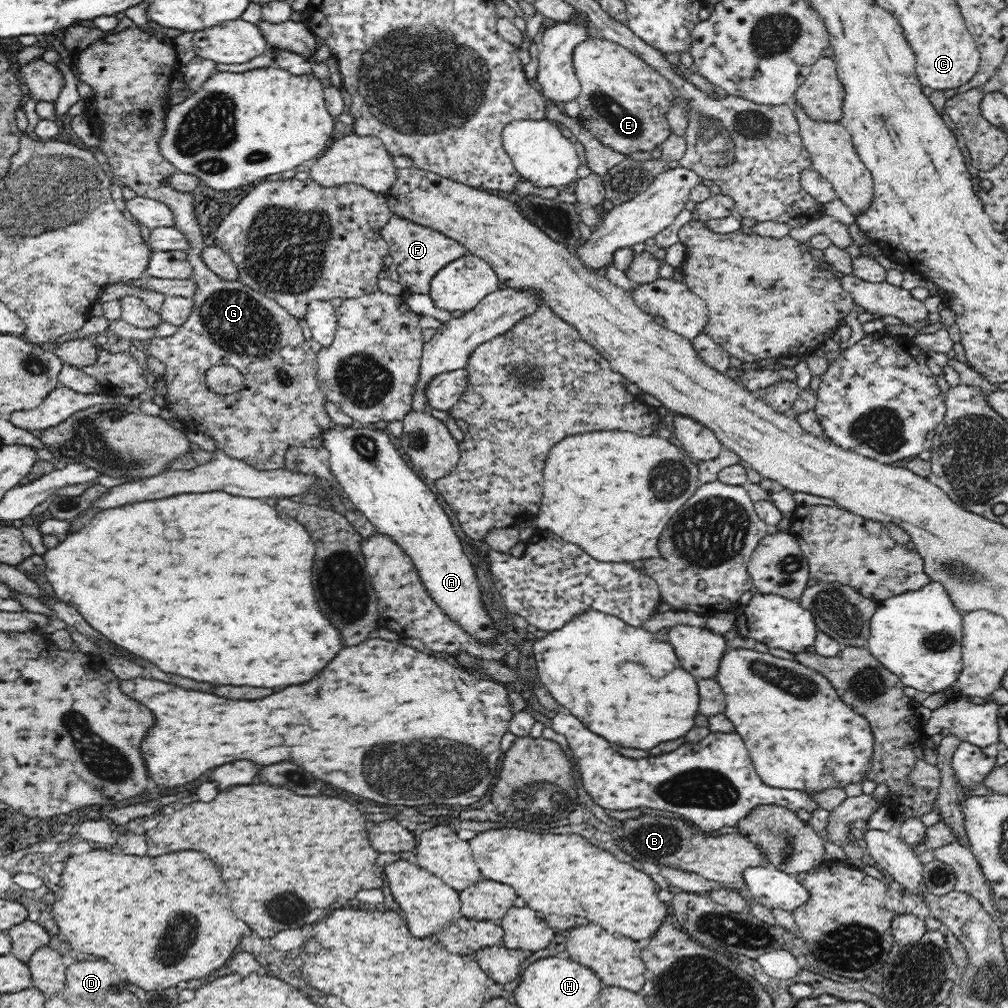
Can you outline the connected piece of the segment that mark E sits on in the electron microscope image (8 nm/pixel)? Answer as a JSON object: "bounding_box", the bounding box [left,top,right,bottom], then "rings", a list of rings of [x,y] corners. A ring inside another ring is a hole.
{"bounding_box":[573,33,674,156],"rings":[[[596,33],[576,44],[573,67],[581,84],[577,101],[581,106],[579,121],[604,146],[630,156],[638,151],[652,151],[671,135],[666,110],[674,102],[672,82],[645,60],[627,48]]]}

